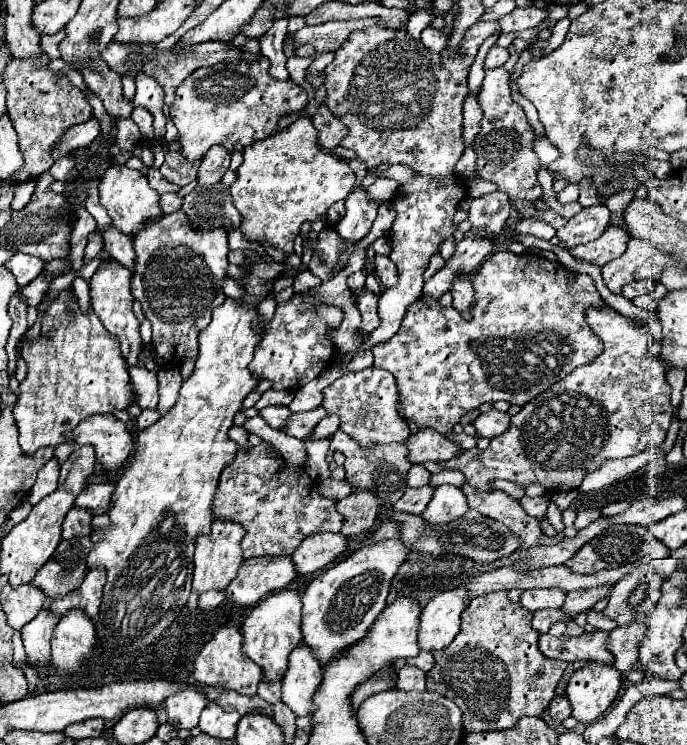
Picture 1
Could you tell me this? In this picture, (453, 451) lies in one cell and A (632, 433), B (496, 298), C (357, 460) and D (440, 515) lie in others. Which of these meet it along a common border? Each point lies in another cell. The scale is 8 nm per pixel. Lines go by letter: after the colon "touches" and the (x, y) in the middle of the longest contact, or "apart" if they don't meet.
A: touches (452, 459)
B: touches (432, 428)
C: touches (407, 453)
D: apart

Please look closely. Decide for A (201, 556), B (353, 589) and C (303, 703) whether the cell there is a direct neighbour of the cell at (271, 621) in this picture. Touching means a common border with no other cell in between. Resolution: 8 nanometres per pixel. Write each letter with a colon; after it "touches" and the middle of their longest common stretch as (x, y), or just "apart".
A: apart
B: touches (301, 618)
C: touches (287, 660)

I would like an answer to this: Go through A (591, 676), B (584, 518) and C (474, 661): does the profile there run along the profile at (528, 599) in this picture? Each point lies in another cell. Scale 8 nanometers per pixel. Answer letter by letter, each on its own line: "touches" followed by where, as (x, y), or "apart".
A: apart
B: apart
C: touches (525, 608)

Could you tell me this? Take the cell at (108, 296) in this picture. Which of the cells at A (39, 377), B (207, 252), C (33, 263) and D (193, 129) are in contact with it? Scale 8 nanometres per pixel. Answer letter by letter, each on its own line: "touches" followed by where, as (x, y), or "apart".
A: touches (111, 334)
B: touches (130, 286)
C: apart
D: apart

